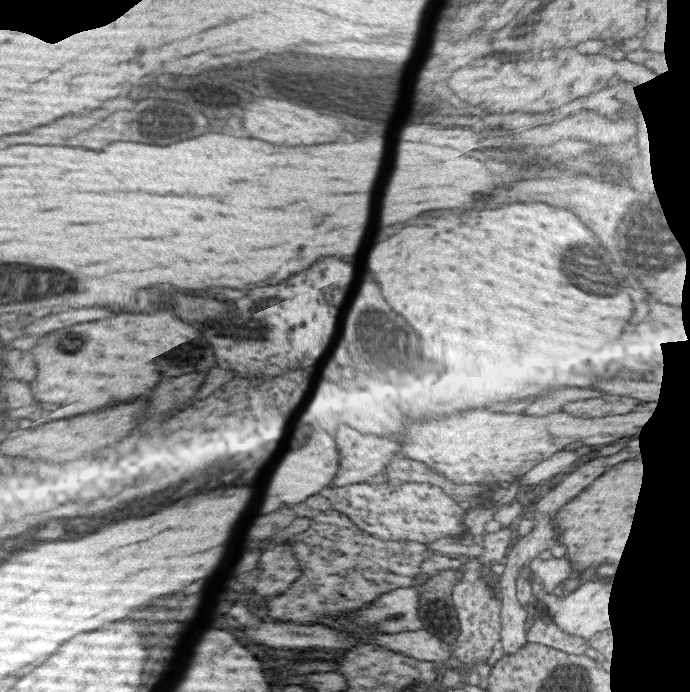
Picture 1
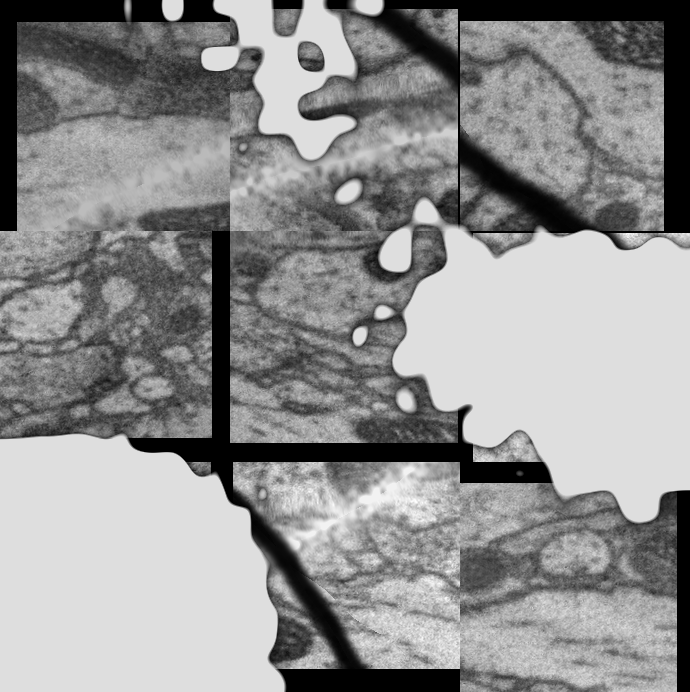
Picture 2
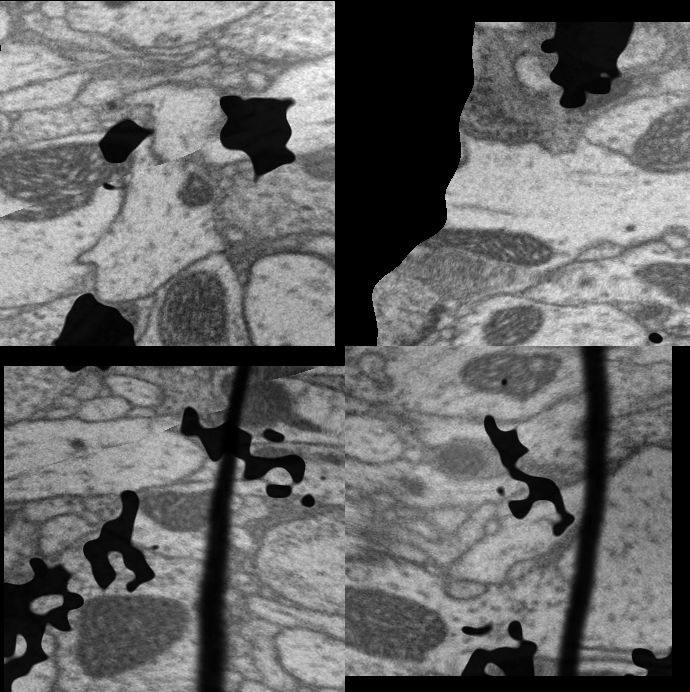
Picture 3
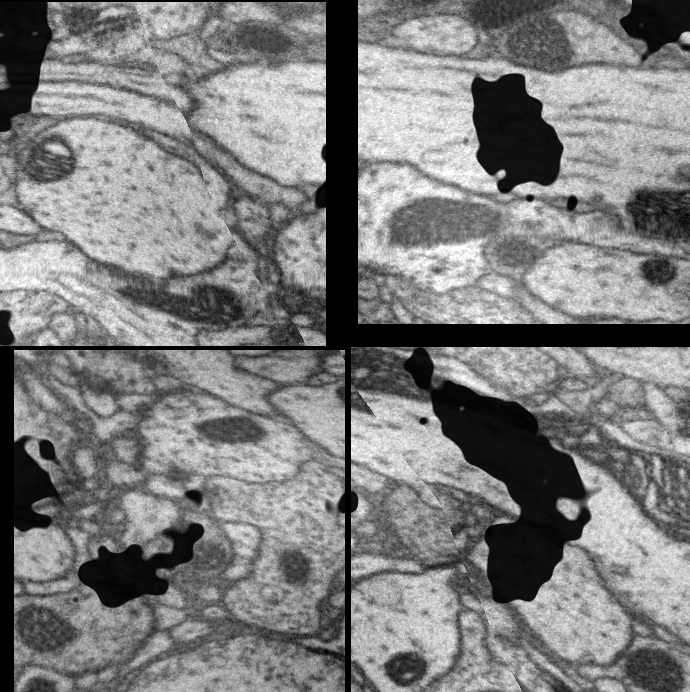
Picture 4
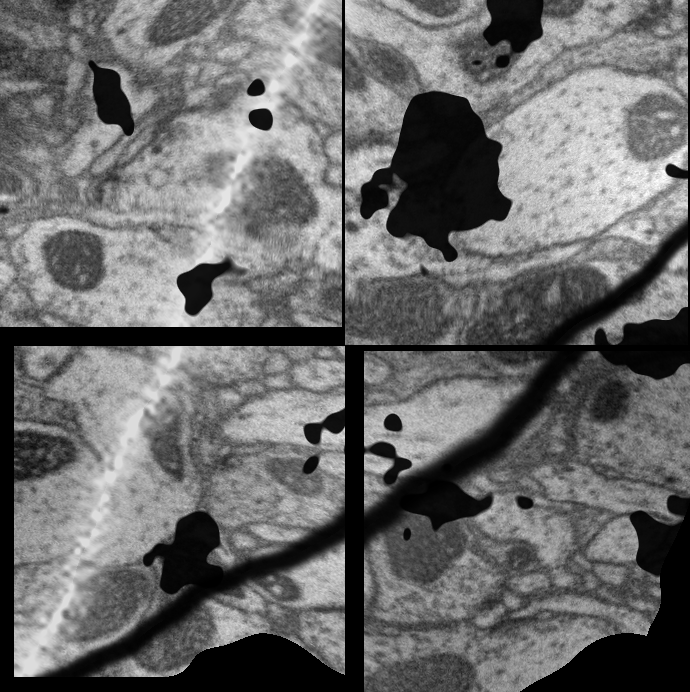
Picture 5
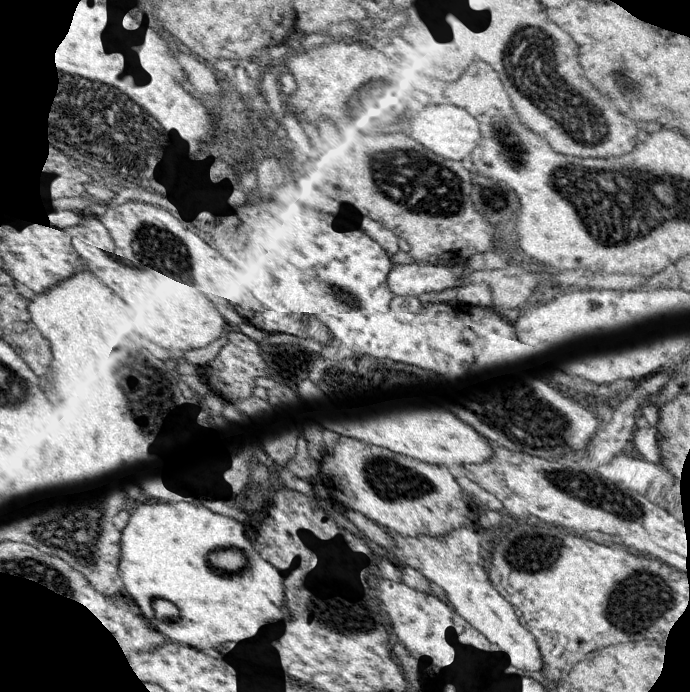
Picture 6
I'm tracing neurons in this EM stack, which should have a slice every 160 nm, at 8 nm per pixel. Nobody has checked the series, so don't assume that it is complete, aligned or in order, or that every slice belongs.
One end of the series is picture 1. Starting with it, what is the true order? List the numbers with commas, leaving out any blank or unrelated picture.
1, 4, 2, 3, 5, 6

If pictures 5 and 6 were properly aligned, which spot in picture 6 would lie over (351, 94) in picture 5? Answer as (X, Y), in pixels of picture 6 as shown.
(460, 220)

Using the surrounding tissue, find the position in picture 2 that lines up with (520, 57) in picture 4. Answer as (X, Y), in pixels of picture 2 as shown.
(654, 571)

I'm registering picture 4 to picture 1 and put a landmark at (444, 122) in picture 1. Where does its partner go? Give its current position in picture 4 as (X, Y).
(204, 42)

